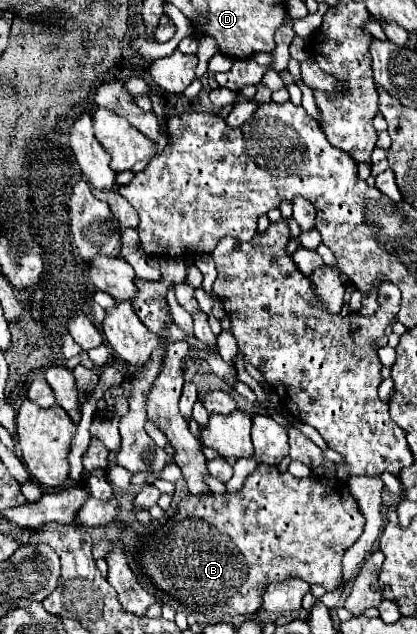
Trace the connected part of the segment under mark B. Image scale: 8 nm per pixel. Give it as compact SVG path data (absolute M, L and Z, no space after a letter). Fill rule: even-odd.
M257 464L255 472L247 476L243 488L235 494L185 496L165 526L161 524L155 532L141 538L133 568L141 580L149 580L187 610L201 612L207 618L251 616L261 608L263 592L271 582L299 578L311 586L319 584L325 590L335 590L341 582L343 552L355 544L361 532L363 514L351 492L347 492L347 482L327 476L295 478L289 472L281 474L275 466ZM183 568L193 576L193 582L183 582ZM247 572L249 582L241 582L239 576Z

